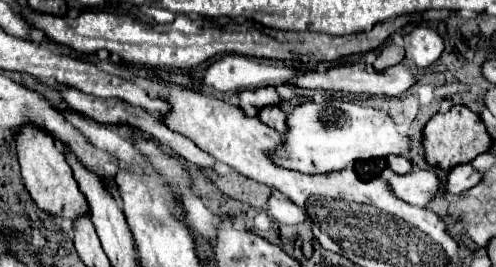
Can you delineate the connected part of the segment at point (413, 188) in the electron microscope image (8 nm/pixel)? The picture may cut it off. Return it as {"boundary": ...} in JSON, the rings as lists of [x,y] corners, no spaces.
{"boundary":[[[412,170],[410,174],[388,174],[386,182],[396,198],[414,206],[426,206],[438,190],[438,176],[432,170]]]}

